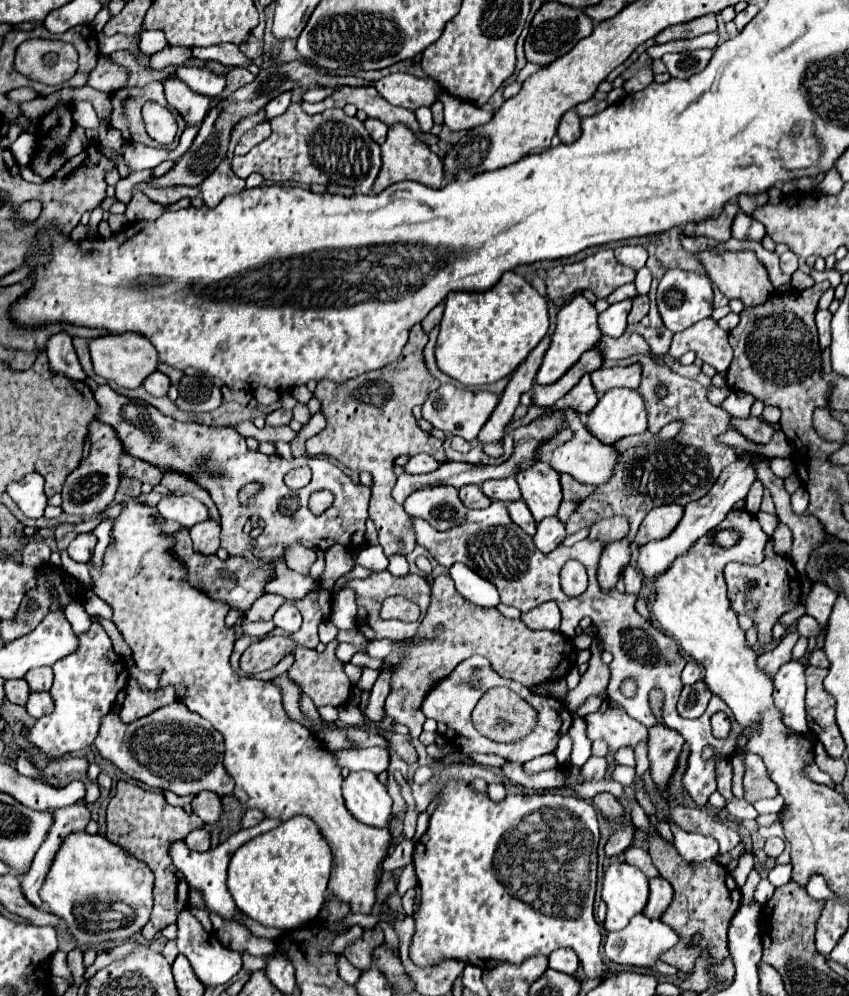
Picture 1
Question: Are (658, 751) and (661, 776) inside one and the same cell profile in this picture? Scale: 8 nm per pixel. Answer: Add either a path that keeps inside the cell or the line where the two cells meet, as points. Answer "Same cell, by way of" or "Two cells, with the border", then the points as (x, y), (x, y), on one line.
Same cell, by way of (659, 764)

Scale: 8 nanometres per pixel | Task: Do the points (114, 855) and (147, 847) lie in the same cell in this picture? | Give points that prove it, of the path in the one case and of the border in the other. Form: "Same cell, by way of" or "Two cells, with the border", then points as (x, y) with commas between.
Two cells, with the border (106, 835), (108, 840), (119, 844), (124, 850), (128, 851), (128, 854), (136, 857), (136, 860), (147, 864), (148, 868), (154, 873), (153, 902)

